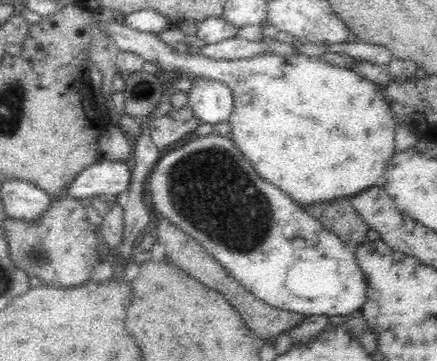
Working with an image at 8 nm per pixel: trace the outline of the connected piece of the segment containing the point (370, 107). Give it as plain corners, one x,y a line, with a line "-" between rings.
94,22
94,27
114,40
118,51
135,53
147,62
158,62
162,71
178,71
191,78
216,80
232,91
229,137
254,170
274,186
282,188
301,207
306,204
330,202
332,198
352,197
380,184
395,148
395,120
389,102
378,84
366,80
349,68
324,62
321,56
295,53
267,53
238,60
214,60
201,54
179,54
165,46
154,34
139,32
118,22

